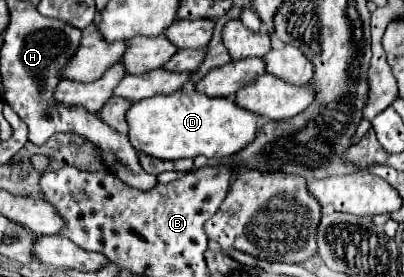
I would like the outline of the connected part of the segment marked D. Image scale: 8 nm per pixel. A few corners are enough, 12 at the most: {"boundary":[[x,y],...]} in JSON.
{"boundary":[[196,90],[134,102],[128,138],[160,160],[226,158],[258,116]]}

